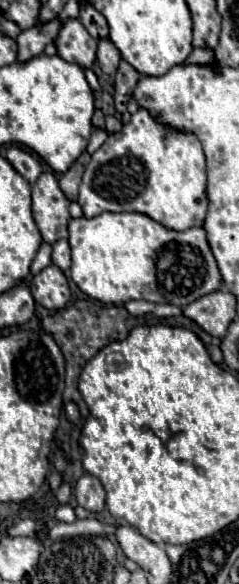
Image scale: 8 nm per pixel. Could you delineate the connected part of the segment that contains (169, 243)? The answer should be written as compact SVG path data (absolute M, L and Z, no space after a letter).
M101 213L93 219L71 219L69 245L73 259L71 279L85 295L103 303L123 305L135 299L149 299L185 307L201 295L207 295L209 291L217 291L221 287L221 275L201 227L187 231L169 231L141 213Z

